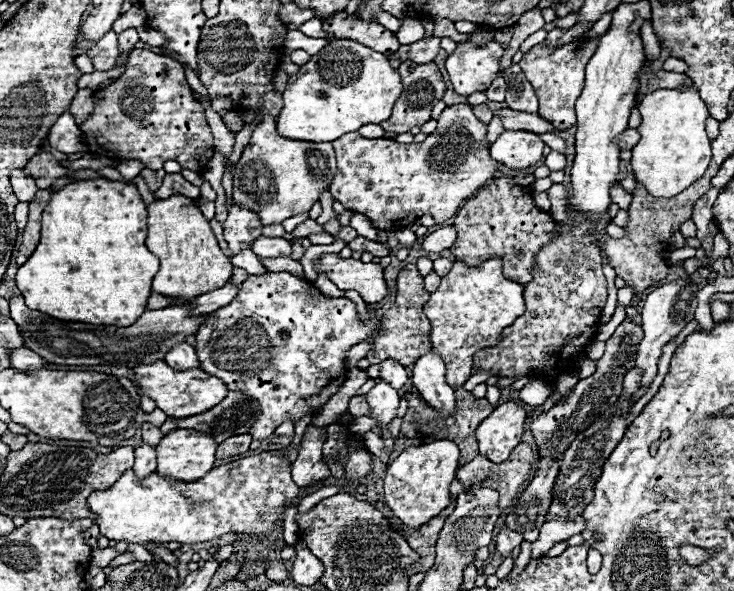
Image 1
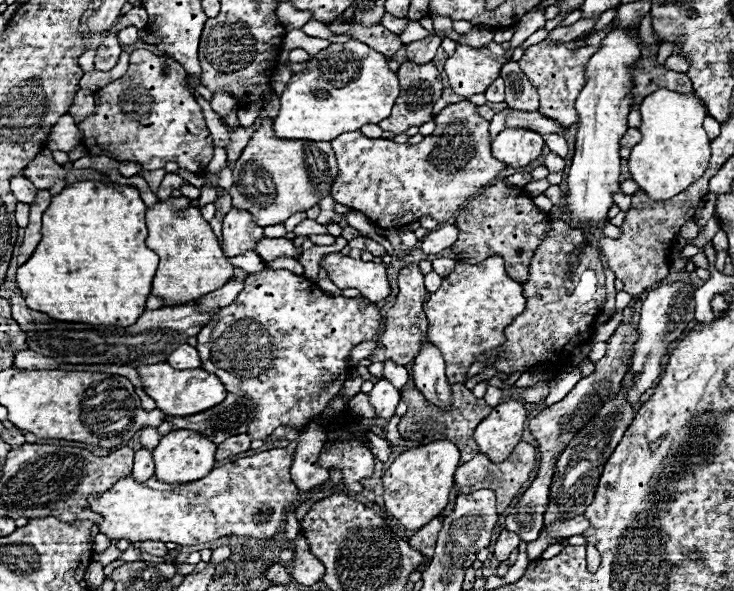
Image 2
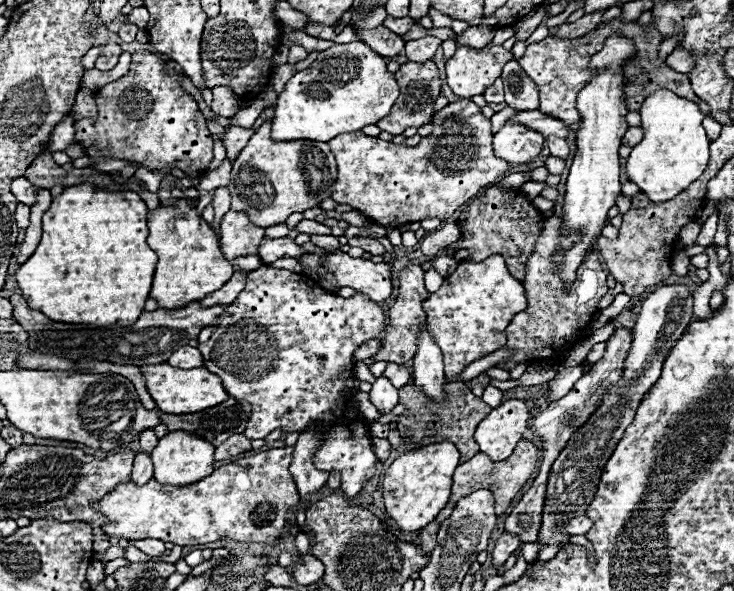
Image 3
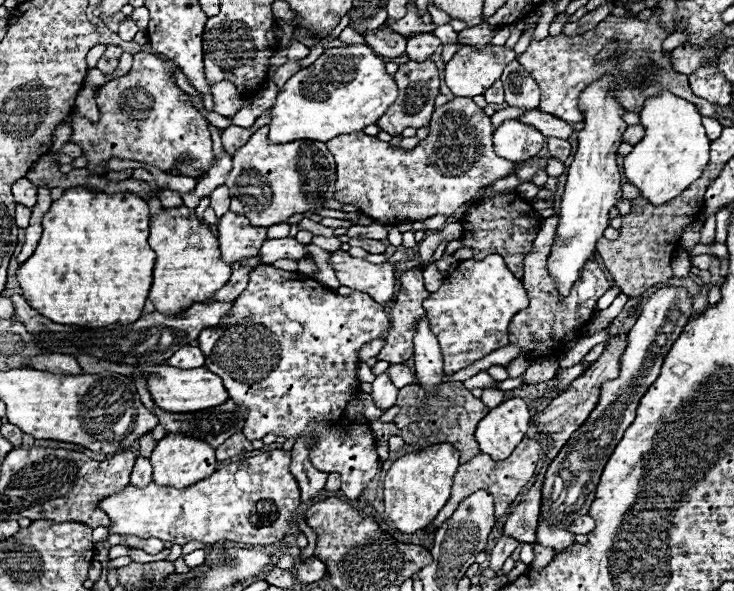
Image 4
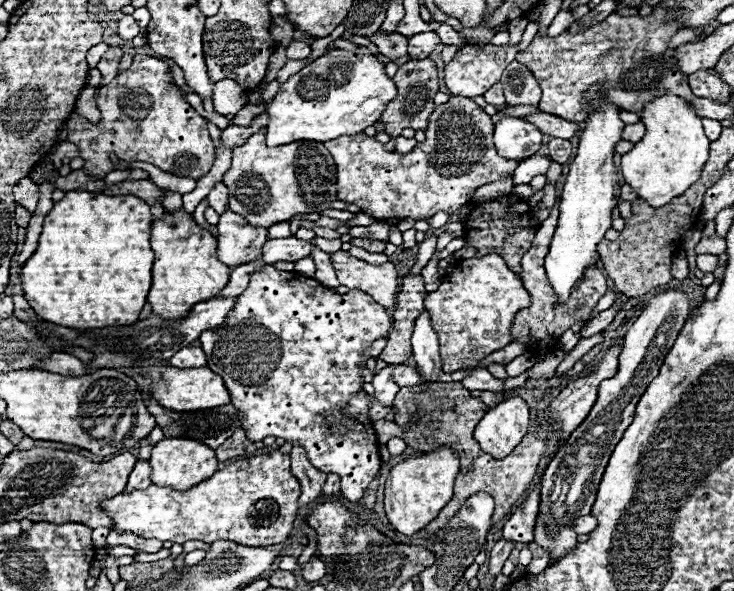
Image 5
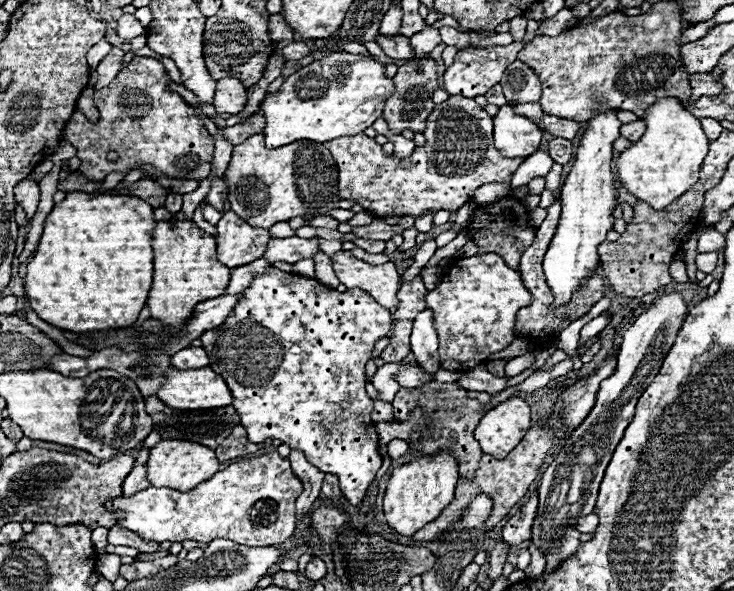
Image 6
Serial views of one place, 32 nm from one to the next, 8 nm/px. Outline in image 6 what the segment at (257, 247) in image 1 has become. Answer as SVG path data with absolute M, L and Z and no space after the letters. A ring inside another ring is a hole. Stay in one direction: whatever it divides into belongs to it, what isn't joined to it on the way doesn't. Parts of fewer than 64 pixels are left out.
M290 236L290 238L272 238L266 244L266 252L264 258L274 264L274 262L298 262L302 258L312 258L314 252L318 252L318 238L298 238L298 236Z

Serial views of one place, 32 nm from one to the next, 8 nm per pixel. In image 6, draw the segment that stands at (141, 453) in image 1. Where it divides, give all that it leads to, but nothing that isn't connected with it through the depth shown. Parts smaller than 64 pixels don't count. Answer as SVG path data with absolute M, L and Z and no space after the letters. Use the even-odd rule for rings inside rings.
M146 464L136 466L136 468L128 474L128 478L124 480L122 494L124 494L124 496L132 496L134 492L148 488L148 486L150 486L150 482L146 480L146 474L148 474L148 466L146 466Z

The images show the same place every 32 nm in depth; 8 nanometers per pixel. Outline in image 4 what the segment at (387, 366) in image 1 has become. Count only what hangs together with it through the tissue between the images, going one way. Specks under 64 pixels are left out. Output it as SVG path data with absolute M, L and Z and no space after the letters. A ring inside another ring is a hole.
M390 364L388 366L388 376L398 388L402 388L406 384L416 384L414 372L408 366L404 366L404 364Z

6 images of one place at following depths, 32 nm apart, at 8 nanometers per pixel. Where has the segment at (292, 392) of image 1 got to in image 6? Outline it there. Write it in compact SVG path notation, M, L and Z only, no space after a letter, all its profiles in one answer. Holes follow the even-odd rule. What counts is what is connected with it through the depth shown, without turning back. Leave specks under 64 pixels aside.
M268 268L268 272L256 276L256 280L252 280L248 290L242 292L236 308L230 312L226 322L220 324L220 328L204 332L200 336L200 340L202 340L202 348L208 352L208 358L210 358L208 366L226 380L226 384L228 384L228 388L232 392L232 398L234 398L232 406L240 414L240 422L246 428L248 438L254 444L258 444L258 442L262 442L266 438L276 438L276 440L284 440L284 444L290 444L290 448L304 450L310 464L314 464L322 472L336 474L340 478L340 490L342 490L344 498L350 504L360 504L364 494L366 494L366 490L368 490L368 486L370 486L370 482L376 478L378 468L382 466L382 456L378 452L378 434L376 434L374 424L370 420L370 412L372 412L374 400L364 390L364 386L366 386L366 382L364 382L364 378L366 378L364 376L364 366L372 358L370 352L374 348L374 342L384 338L384 336L388 336L390 328L392 328L392 314L390 314L390 310L380 306L368 292L362 292L360 288L352 288L352 290L346 290L346 292L336 292L336 290L332 290L328 286L322 286L314 278L304 278L300 274Z

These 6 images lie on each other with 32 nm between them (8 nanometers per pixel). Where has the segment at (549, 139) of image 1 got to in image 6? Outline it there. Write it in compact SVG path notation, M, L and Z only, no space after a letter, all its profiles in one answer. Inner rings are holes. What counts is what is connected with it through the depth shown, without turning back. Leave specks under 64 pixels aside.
M554 138L548 144L548 154L552 156L554 162L566 164L572 158L572 142L564 140L564 138Z

